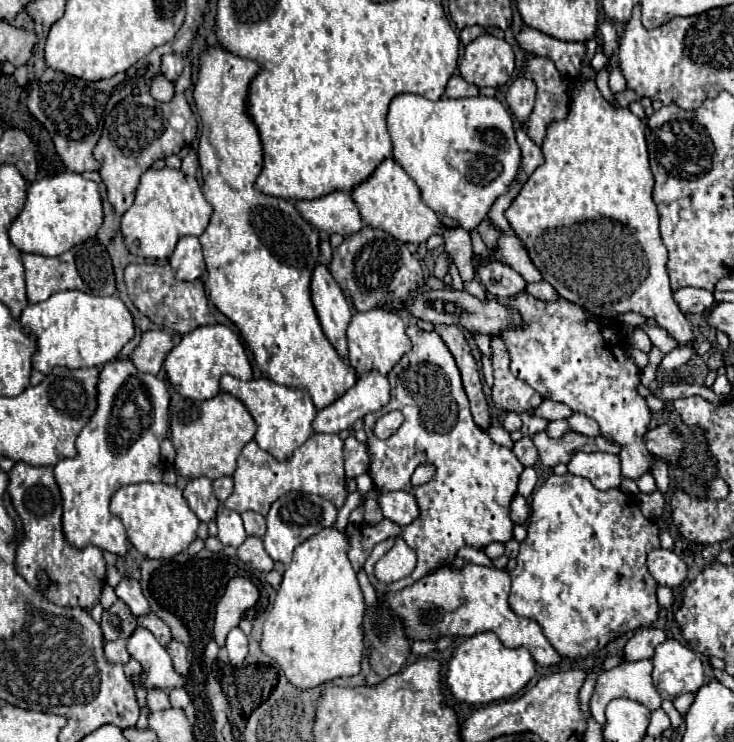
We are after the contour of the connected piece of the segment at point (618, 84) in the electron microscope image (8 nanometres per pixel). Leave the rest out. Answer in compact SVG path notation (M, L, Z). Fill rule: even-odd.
M614 67L612 73L610 73L610 89L614 93L622 93L626 89L626 81L624 81L624 77L622 77L622 73L620 73L618 67Z

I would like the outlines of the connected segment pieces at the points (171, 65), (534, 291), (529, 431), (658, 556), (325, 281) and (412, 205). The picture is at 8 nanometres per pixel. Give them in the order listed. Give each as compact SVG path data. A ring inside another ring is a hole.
M164 55L162 57L162 75L168 79L168 81L176 81L182 73L182 67L184 67L184 59L182 55Z
M546 281L544 283L528 283L528 293L532 297L542 299L542 301L548 301L548 303L560 299L560 295L556 293L556 289L550 283L546 283Z
M520 415L522 417L522 431L526 433L526 435L534 435L536 431L542 431L542 429L546 429L548 425L550 425L550 421L548 419L538 419L538 417L532 417L532 415Z
M656 549L648 553L648 569L658 585L678 587L686 579L686 563L668 549Z
M318 263L312 273L310 297L328 341L334 345L340 357L346 357L346 329L352 317L352 305L338 283L332 279L328 267L322 263Z
M384 159L368 179L358 183L352 189L352 199L366 225L388 231L392 237L404 243L426 243L430 235L442 233L442 223L438 221L436 213L420 199L418 185L394 159Z

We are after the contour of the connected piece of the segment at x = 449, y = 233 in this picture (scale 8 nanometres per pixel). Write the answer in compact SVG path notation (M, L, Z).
M456 227L456 229L444 229L442 237L444 237L444 251L452 255L452 261L456 263L460 277L464 281L470 281L476 275L472 265L474 251L470 243L470 233L464 231L462 227Z

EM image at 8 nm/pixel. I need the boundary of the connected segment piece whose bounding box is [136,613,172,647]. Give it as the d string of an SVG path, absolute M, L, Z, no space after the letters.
M150 613L150 615L146 615L146 617L138 617L136 621L138 621L140 627L146 627L148 631L152 631L152 635L158 639L160 645L168 647L168 643L172 641L172 633L170 633L168 625L166 625L160 617L156 617L154 613Z

